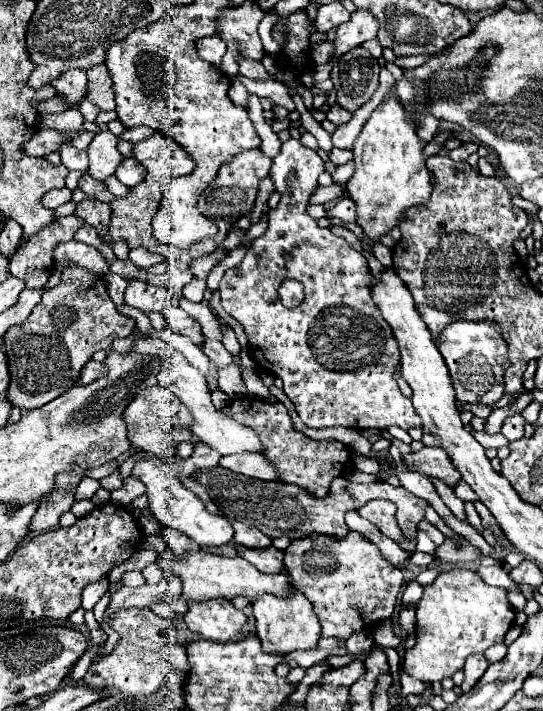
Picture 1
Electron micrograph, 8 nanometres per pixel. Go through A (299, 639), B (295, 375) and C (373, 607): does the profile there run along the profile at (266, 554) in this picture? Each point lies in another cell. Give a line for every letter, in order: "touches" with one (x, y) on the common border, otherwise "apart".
A: apart
B: apart
C: touches (283, 561)

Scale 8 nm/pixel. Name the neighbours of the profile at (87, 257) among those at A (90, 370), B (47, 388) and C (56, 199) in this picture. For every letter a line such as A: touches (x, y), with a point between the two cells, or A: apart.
A: apart
B: touches (83, 267)
C: apart

